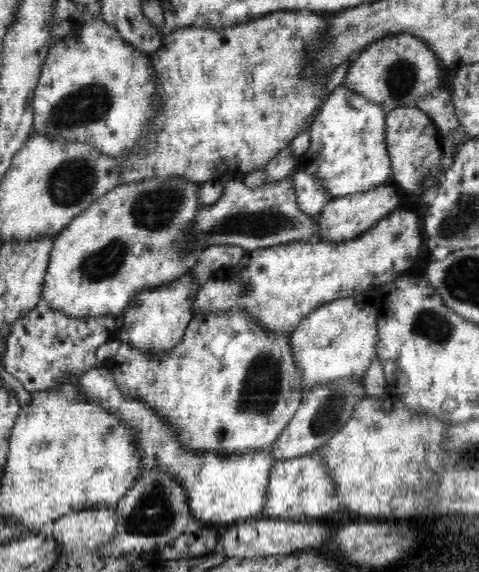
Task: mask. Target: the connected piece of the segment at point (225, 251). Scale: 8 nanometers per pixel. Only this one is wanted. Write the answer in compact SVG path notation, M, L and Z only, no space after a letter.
M224 244L207 246L190 271L195 274L196 280L203 285L217 270L223 270L239 263L245 253L244 249L239 246Z

